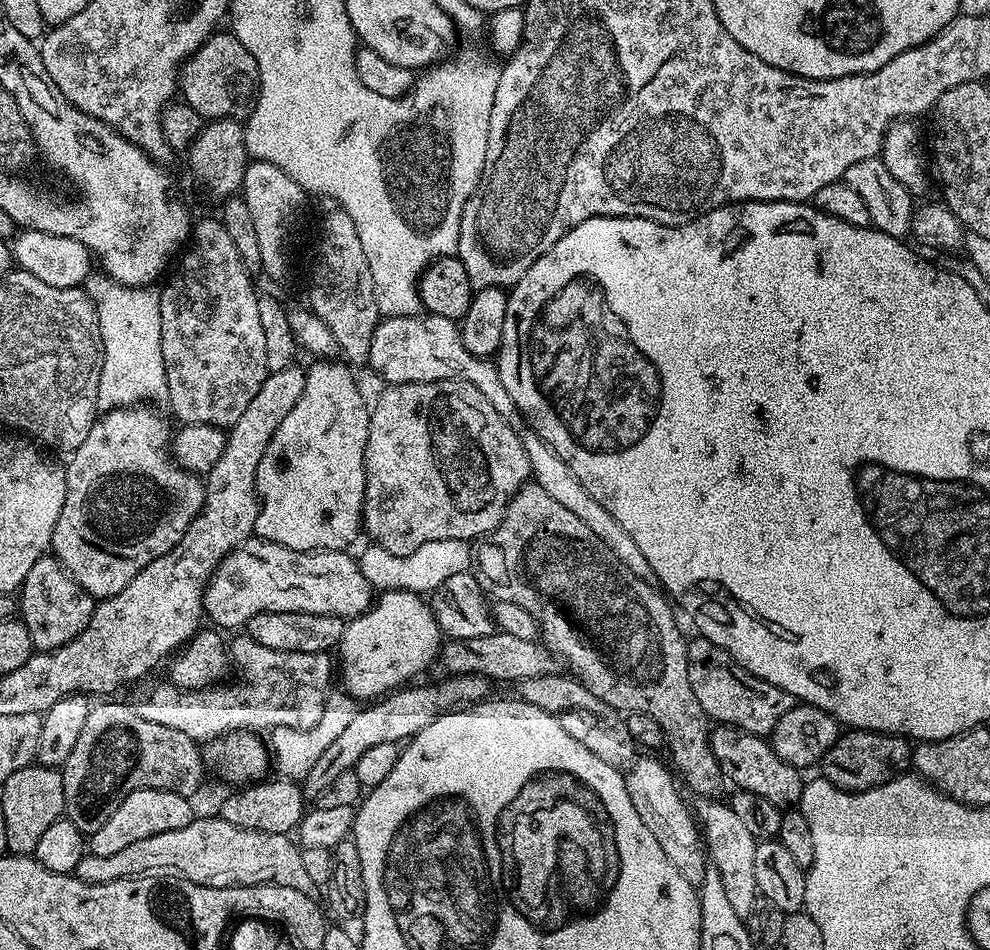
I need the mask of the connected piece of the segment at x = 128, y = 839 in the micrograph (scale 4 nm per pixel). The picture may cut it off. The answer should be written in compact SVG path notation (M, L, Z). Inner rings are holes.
M138 790L131 792L124 799L122 806L106 818L106 822L97 832L91 833L90 851L94 854L115 854L125 849L132 842L139 842L142 838L150 838L154 834L163 834L166 831L181 830L194 819L192 812L193 801L187 796L179 796L173 792L162 790Z

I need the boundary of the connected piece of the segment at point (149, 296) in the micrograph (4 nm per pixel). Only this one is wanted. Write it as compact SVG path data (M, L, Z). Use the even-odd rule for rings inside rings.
M93 274L82 285L94 302L100 327L102 363L96 407L101 413L139 400L167 401L168 383L160 337L160 298L148 288L127 288L108 276Z

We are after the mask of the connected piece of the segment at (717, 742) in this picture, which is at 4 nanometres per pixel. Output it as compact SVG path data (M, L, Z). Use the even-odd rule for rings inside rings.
M731 726L713 727L710 739L721 773L727 779L729 776L736 783L737 789L762 794L762 798L770 798L770 802L781 806L799 805L805 781L800 780L801 773L793 764L787 764L785 760L778 758L767 739L742 734L740 729Z

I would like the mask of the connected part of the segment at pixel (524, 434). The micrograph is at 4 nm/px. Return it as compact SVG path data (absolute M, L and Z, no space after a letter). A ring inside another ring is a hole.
M417 314L389 316L386 320L386 328L387 324L388 378L386 380L388 384L413 384L423 380L465 380L478 390L482 390L486 402L490 402L490 406L494 406L494 410L502 414L502 418L510 427L519 430L522 450L526 450L526 458L532 470L531 477L535 483L540 484L542 490L550 494L550 498L554 498L556 502L562 502L566 510L578 514L578 518L582 518L582 522L586 522L586 526L590 526L590 530L594 530L594 534L598 534L598 538L602 538L602 542L606 542L606 546L610 546L610 550L618 554L621 562L634 575L646 581L653 579L650 562L646 562L646 554L638 550L638 544L634 542L634 538L630 538L630 534L626 534L624 527L602 506L602 502L598 502L598 498L594 498L594 494L590 494L590 490L582 486L574 470L566 466L566 462L560 455L531 426L525 426L526 421L518 410L514 398L510 398L510 390L506 390L506 386L502 384L499 367L491 359L475 356L465 346L460 337L460 326L457 321L431 314Z

